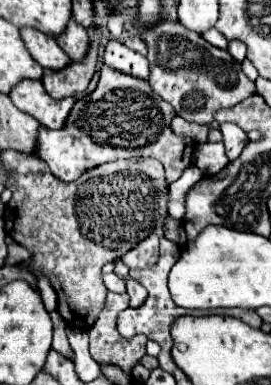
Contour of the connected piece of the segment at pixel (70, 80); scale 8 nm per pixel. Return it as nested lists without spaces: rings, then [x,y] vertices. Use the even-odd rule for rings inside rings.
[[[93,27],[93,49],[89,49],[89,57],[85,57],[85,65],[73,65],[69,63],[69,69],[61,69],[61,73],[53,73],[51,69],[45,69],[45,77],[41,79],[45,91],[53,99],[63,97],[75,97],[87,89],[95,75],[95,63],[97,63],[97,47],[101,39],[101,29]]]

